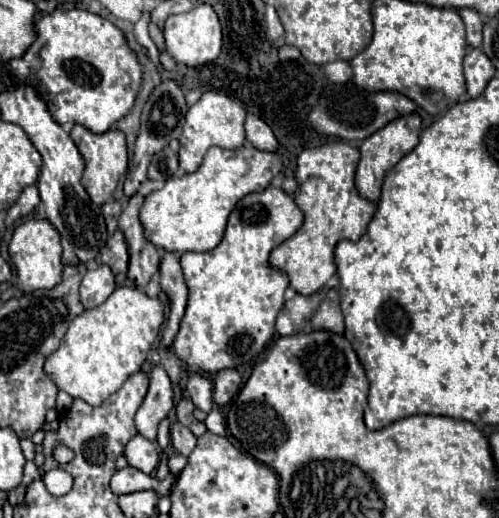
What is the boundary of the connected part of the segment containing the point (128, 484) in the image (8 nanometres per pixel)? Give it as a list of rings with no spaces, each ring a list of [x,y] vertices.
[[[127,465],[125,469],[115,471],[115,475],[111,479],[111,489],[115,495],[135,493],[135,491],[155,491],[159,495],[167,495],[171,491],[171,487],[175,485],[175,479],[177,479],[177,475],[169,473],[163,481],[159,481],[159,479]]]

